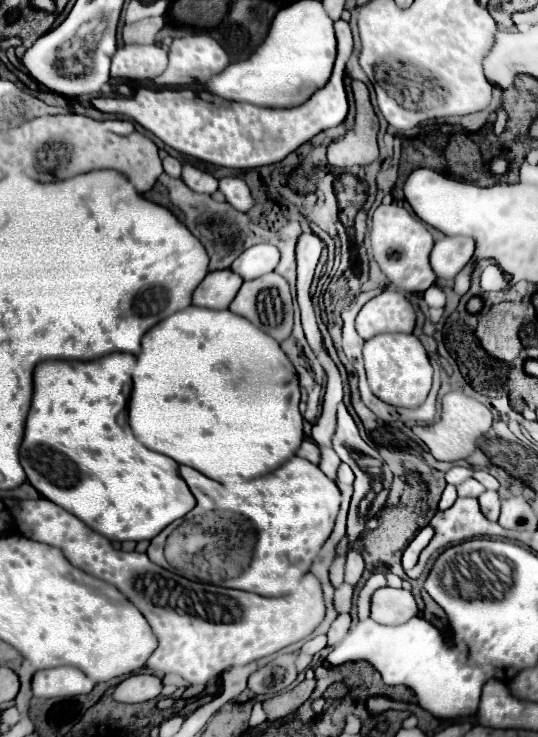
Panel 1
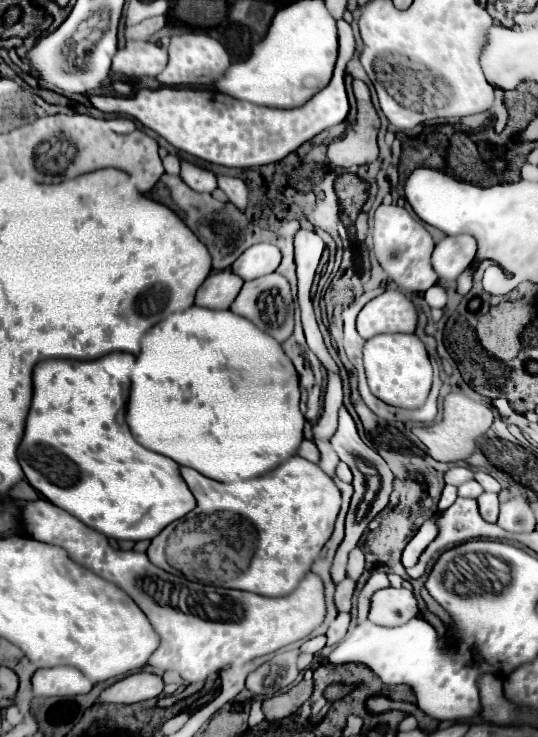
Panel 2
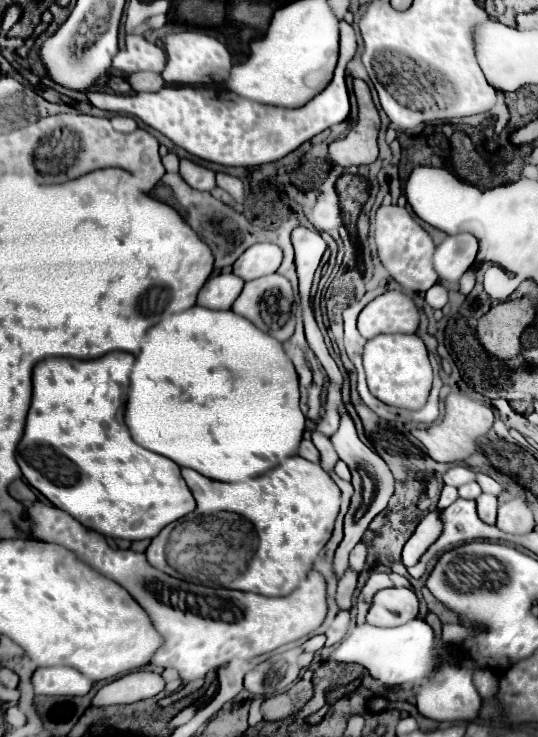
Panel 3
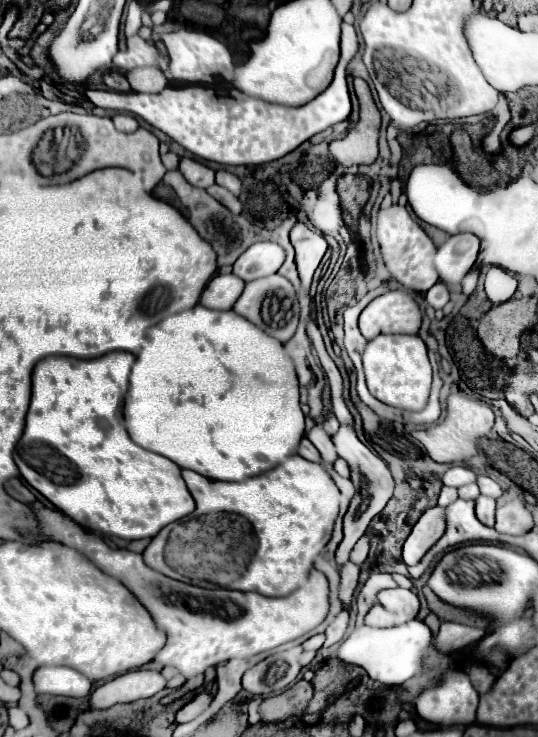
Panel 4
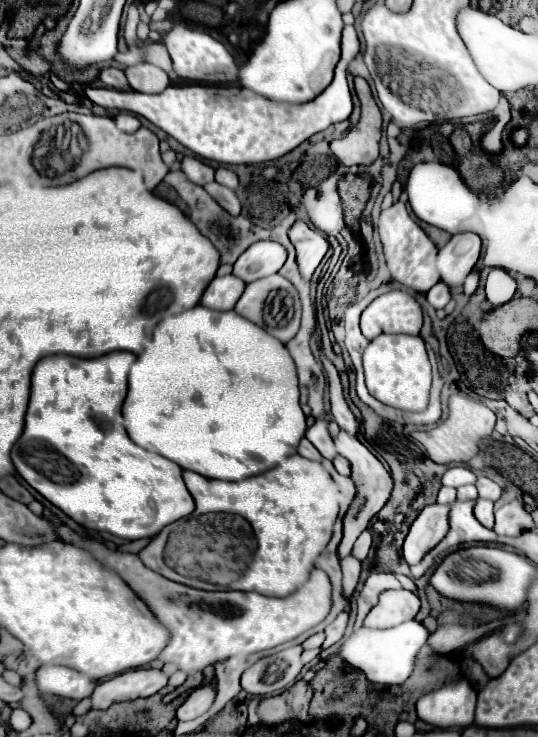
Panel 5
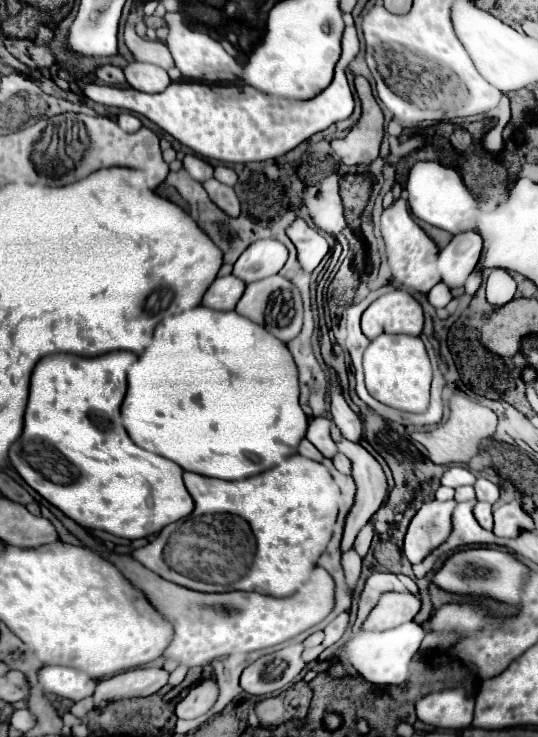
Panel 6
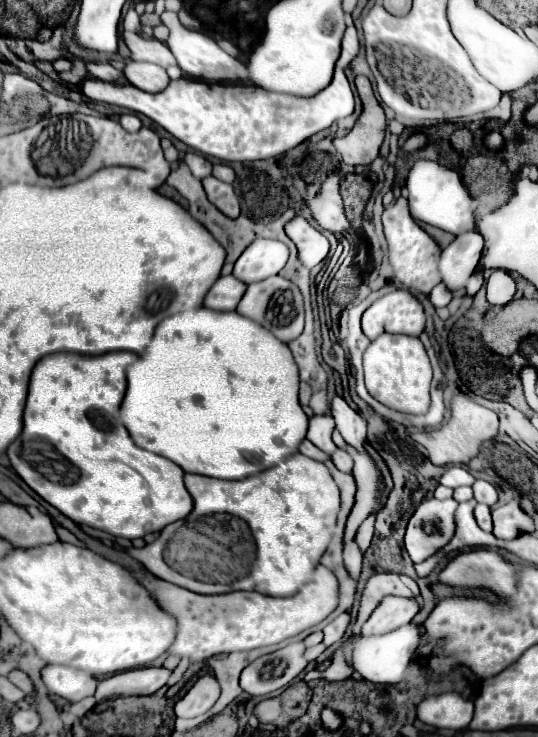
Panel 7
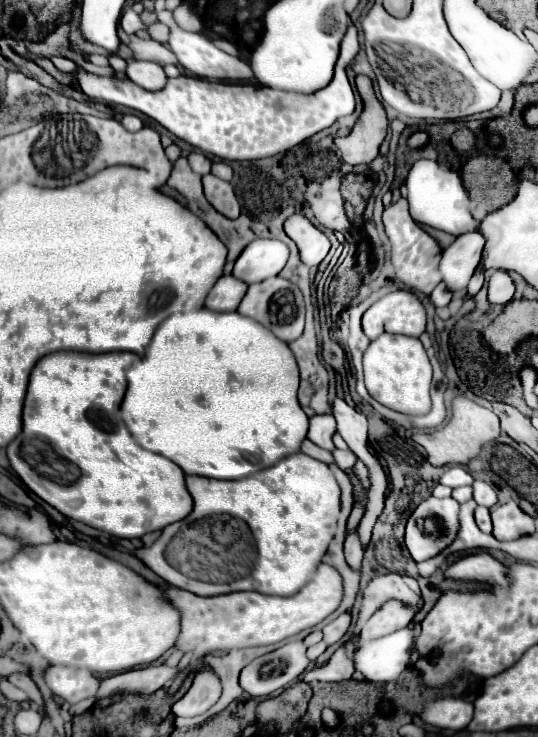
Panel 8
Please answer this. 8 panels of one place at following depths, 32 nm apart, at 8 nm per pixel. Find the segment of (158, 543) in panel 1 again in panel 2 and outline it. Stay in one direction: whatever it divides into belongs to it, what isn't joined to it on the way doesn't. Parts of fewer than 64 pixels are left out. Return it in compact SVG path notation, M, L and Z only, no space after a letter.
M166 526L166 528L150 542L150 546L148 546L148 550L146 550L150 562L156 564L158 568L164 568L164 570L168 568L168 562L164 560L164 540L168 540L170 532L172 532L172 526Z

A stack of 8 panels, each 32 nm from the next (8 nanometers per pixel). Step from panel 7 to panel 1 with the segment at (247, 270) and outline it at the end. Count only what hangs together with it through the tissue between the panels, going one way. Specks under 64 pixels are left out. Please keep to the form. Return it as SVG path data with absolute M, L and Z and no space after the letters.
M256 244L256 246L250 246L234 260L232 270L244 280L252 280L272 272L278 266L278 262L280 262L280 252L276 246Z

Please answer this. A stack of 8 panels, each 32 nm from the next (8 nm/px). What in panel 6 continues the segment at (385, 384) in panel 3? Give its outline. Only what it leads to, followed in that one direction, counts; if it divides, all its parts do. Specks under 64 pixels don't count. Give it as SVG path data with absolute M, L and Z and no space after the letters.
M380 334L364 352L364 374L368 392L372 392L382 404L414 414L428 410L432 366L420 338L406 334Z

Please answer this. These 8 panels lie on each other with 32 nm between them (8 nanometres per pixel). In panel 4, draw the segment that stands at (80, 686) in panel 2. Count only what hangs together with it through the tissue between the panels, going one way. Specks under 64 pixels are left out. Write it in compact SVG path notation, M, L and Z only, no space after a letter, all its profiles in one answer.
M42 666L34 674L38 694L56 694L70 698L86 698L92 692L92 682L68 666Z

